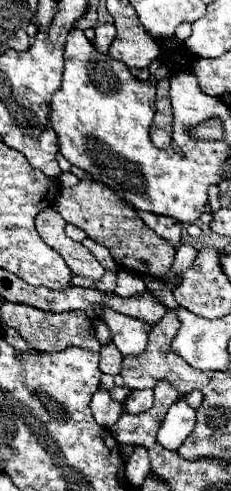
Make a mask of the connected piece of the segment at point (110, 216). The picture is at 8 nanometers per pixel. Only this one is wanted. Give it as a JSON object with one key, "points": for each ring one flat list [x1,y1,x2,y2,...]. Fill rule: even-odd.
{"points":[[81,180,73,188,61,188,55,200,55,210,65,218,65,222,75,224,77,228,85,230,89,238,107,246,115,262,129,272,135,274,151,274,151,276,165,276,173,264,175,250,167,240,157,236,133,208,129,208,111,188,101,182]]}

